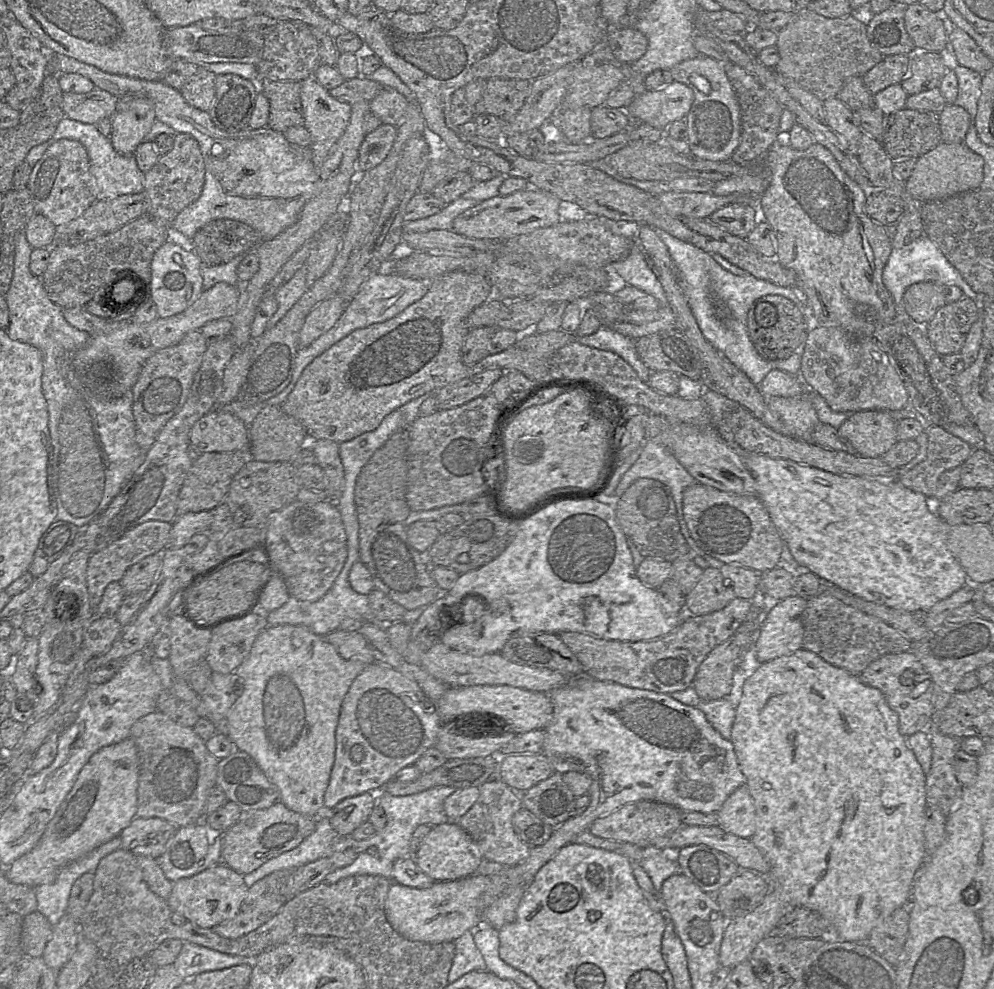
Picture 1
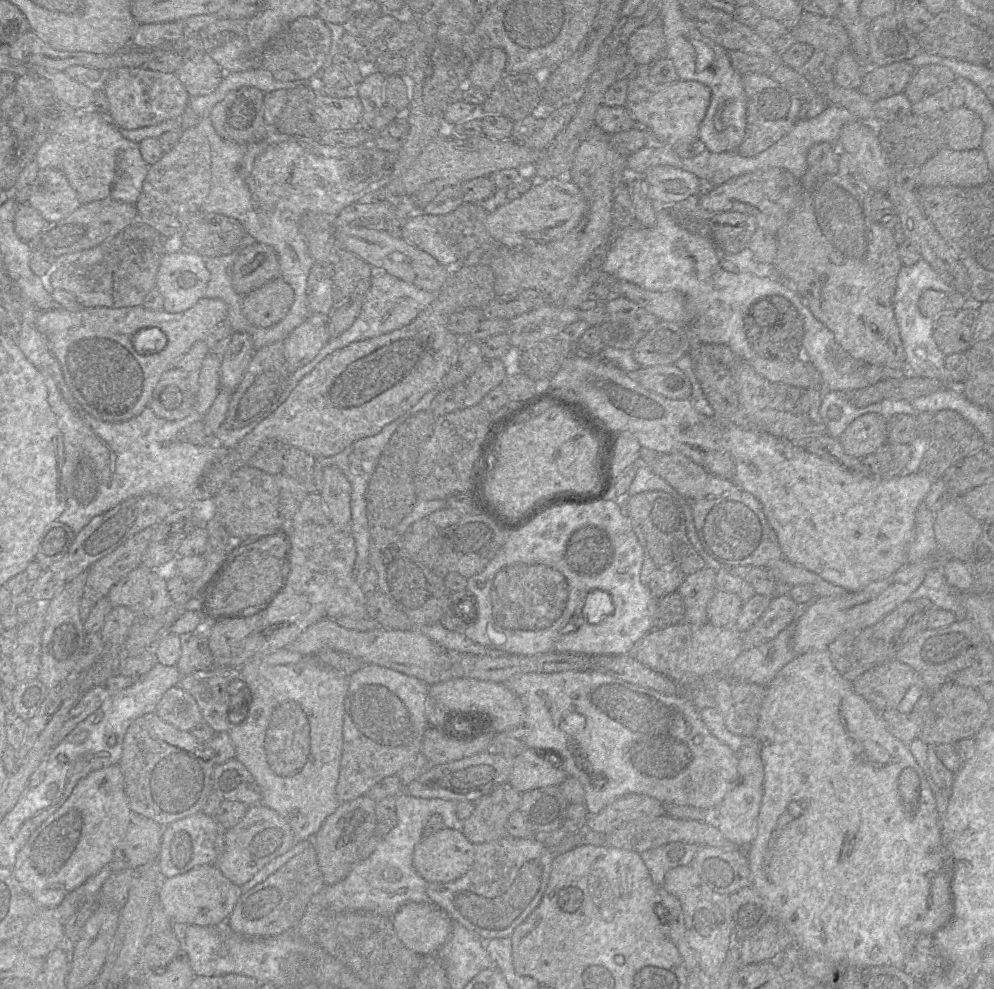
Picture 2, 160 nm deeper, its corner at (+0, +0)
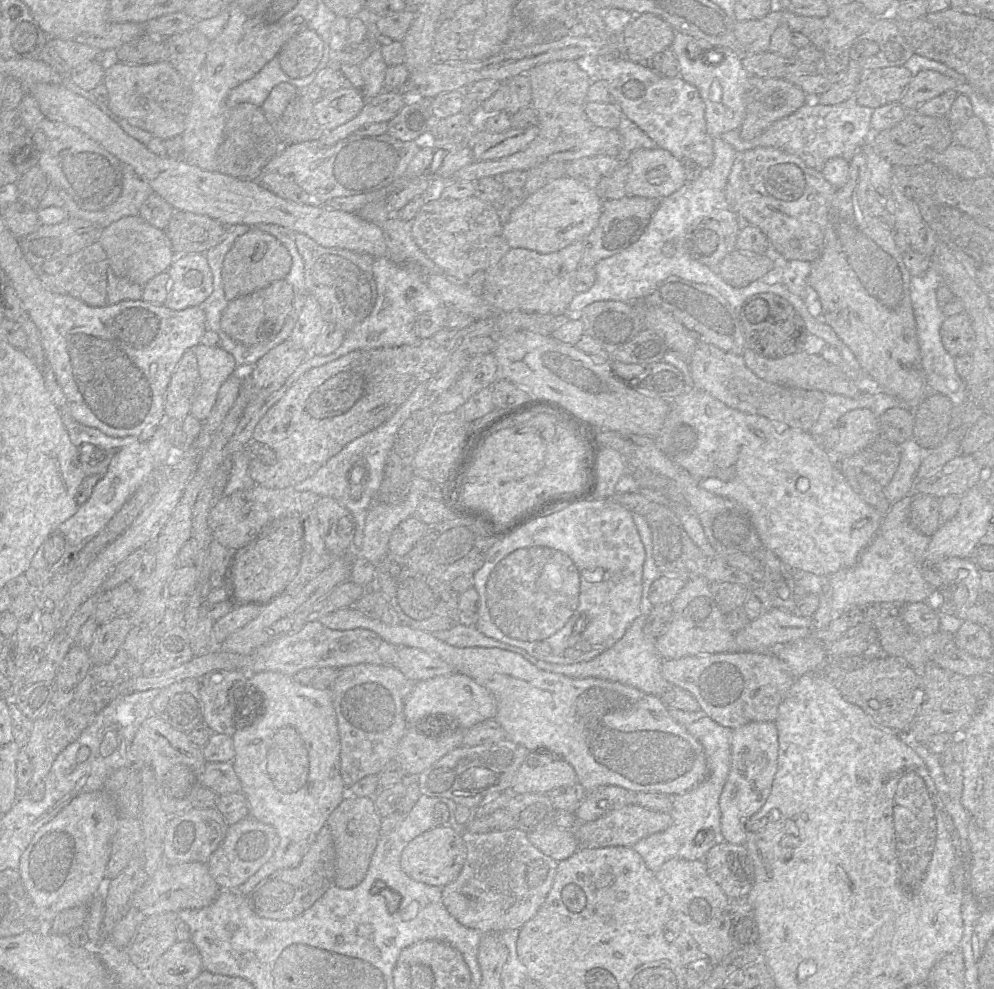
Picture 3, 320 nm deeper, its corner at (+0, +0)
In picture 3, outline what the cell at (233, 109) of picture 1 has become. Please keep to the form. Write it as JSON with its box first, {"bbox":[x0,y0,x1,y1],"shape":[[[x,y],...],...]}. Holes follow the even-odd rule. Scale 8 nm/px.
{"bbox":[217,102,281,181],"shape":[[[247,102],[239,103],[231,107],[227,114],[223,141],[217,152],[217,172],[241,180],[259,181],[263,175],[263,169],[280,149],[281,143],[278,139],[275,128],[267,121],[262,108]]]}

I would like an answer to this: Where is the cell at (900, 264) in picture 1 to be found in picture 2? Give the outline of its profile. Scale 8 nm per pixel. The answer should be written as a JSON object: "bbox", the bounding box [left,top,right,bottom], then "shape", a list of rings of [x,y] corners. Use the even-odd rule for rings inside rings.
{"bbox":[893,259,957,383],"shape":[[[920,259],[912,266],[902,266],[897,276],[893,307],[906,354],[906,370],[917,377],[934,378],[949,383],[951,375],[945,367],[946,355],[938,348],[933,338],[934,319],[923,316],[918,306],[921,294],[927,289],[939,290],[947,295],[957,292],[939,277],[925,259]]]}

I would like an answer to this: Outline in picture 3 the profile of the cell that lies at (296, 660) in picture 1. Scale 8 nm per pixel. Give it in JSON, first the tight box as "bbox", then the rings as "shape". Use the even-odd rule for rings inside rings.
{"bbox":[232,672,348,869],"shape":[[[258,672],[250,677],[263,696],[259,717],[232,736],[235,748],[233,765],[241,781],[241,791],[246,796],[250,815],[272,826],[279,837],[279,845],[271,861],[277,869],[298,866],[320,830],[326,825],[330,814],[341,804],[348,788],[340,774],[341,743],[337,717],[332,701],[332,689],[316,689],[303,685],[278,672]]]}

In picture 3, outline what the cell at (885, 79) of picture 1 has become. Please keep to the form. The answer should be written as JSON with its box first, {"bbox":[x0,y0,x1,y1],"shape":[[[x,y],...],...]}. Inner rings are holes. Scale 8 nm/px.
{"bbox":[854,67,911,109],"shape":[[[887,67],[866,72],[854,94],[856,102],[872,109],[899,102],[911,79],[904,67]]]}

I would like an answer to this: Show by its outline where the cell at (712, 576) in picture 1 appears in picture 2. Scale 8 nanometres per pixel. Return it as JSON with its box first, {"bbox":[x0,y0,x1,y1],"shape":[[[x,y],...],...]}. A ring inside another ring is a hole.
{"bbox":[707,590,742,626],"shape":[[[716,590],[707,606],[708,623],[716,626],[733,626],[742,604],[742,600],[736,594]]]}

